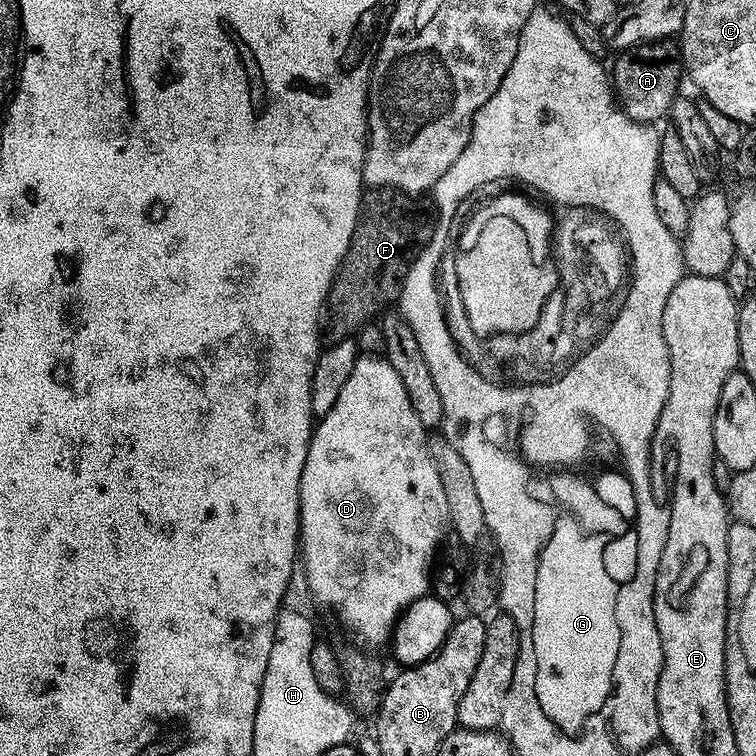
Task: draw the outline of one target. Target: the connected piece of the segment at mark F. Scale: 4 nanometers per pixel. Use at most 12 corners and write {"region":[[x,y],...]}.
{"region":[[380,190],[328,292],[343,340],[399,297],[433,213]]}

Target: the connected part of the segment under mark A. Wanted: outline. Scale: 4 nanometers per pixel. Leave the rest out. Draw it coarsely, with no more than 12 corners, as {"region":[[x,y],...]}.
{"region":[[671,39],[626,48],[610,64],[624,113],[669,115],[682,64]]}

